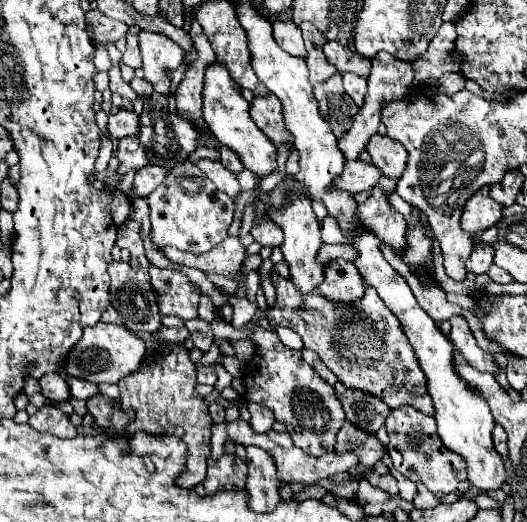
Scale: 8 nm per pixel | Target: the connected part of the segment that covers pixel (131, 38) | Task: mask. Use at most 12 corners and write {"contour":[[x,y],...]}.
{"contour":[[127,36],[123,62],[131,68],[141,68],[139,36]]}

